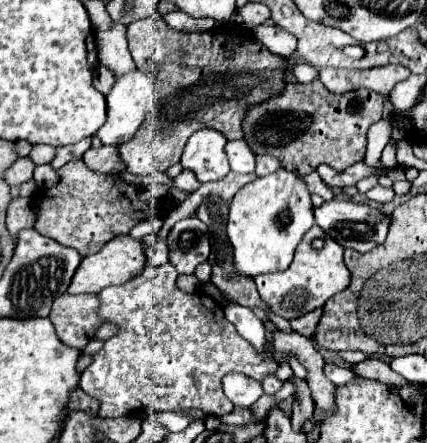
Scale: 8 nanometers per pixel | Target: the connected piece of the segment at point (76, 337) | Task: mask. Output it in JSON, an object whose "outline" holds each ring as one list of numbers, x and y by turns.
{"outline":[[63,294,53,302,49,320,65,346,75,350,83,350,87,346,95,330,103,324,97,316,97,306,99,302,95,294]]}

